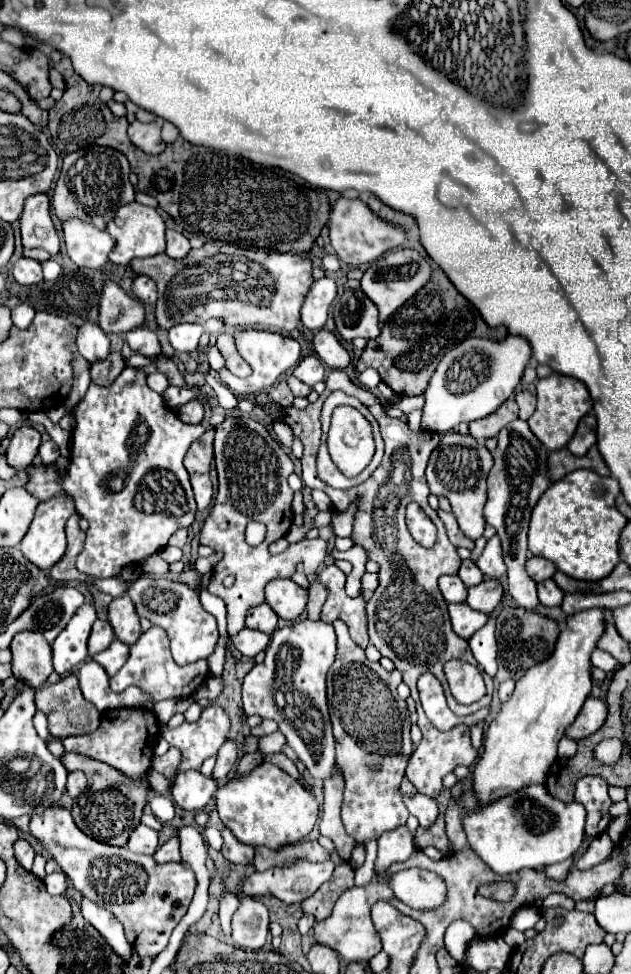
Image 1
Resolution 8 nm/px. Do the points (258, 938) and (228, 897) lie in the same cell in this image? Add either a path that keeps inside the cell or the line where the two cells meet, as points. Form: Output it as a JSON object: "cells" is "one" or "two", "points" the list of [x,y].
{"cells":"two","points":[[229,939],[232,933],[232,917],[239,907],[240,896]]}

